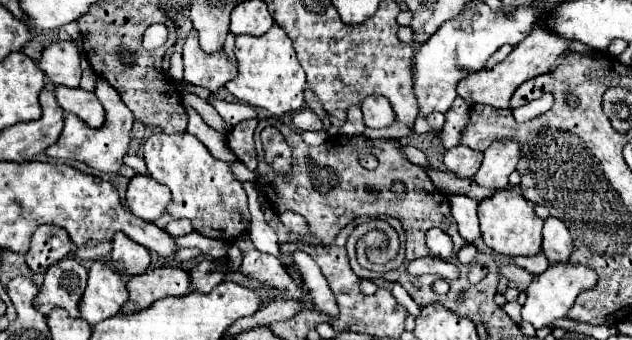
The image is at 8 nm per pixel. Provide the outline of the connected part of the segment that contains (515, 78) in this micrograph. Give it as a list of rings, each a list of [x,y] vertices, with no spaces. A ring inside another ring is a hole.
[[[537,22],[537,26],[533,26],[529,38],[525,38],[523,42],[519,42],[511,54],[499,62],[495,68],[491,70],[479,70],[475,74],[469,74],[467,78],[463,78],[457,86],[457,94],[467,102],[467,104],[489,104],[495,108],[507,108],[511,94],[525,82],[531,80],[539,74],[551,72],[555,68],[555,60],[569,50],[571,42],[567,38],[557,38],[555,34],[549,34],[549,30],[545,30],[545,26],[541,26],[541,22]]]

